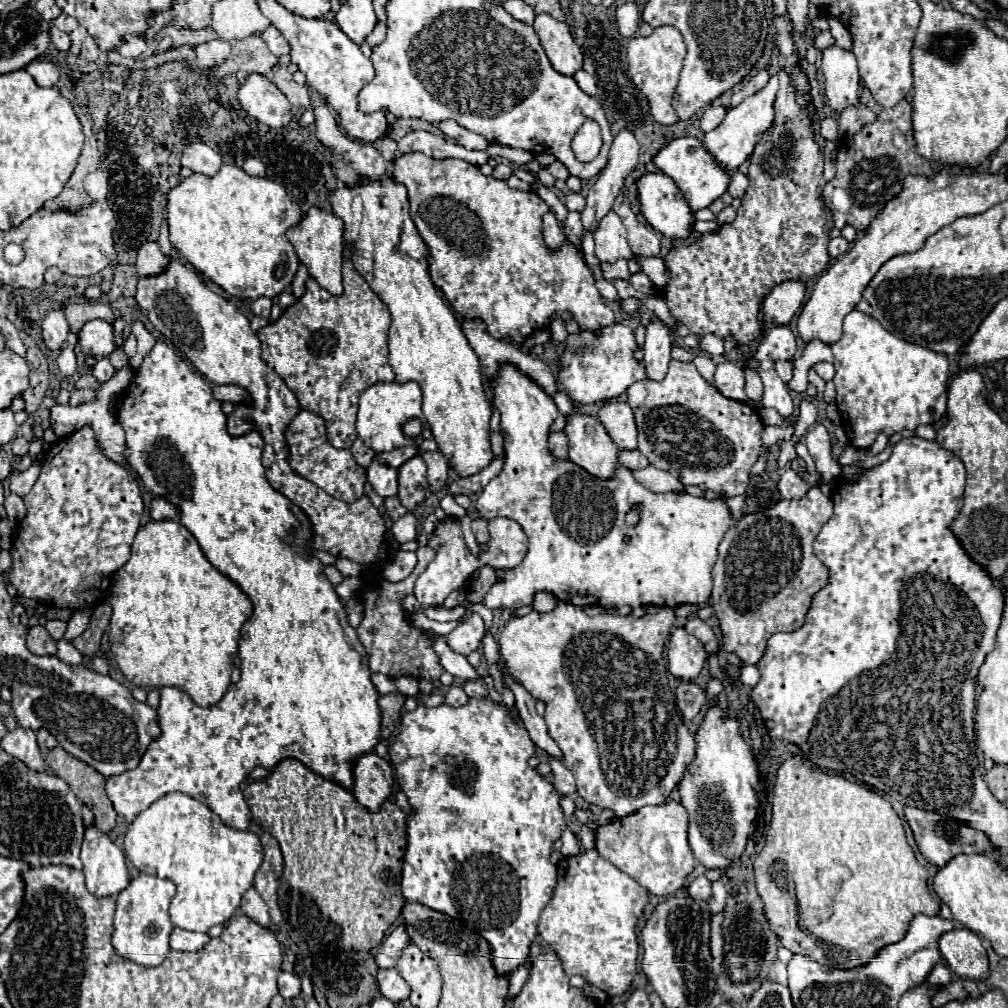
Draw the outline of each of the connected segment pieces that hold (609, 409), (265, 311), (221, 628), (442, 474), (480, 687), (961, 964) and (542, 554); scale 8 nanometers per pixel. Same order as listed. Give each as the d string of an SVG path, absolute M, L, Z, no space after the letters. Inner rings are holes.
M620 400L606 402L598 412L598 420L604 424L608 436L614 440L618 448L622 450L636 448L636 424L628 402Z
M260 297L252 302L251 311L254 315L269 318L273 302L270 298Z
M160 520L160 522L148 522L144 528L138 530L134 542L132 542L132 556L130 560L114 574L112 578L112 586L110 586L110 606L112 606L112 620L110 620L110 638L114 640L116 636L122 638L120 644L112 642L112 652L116 656L116 662L122 670L122 674L140 688L164 688L164 686L176 686L182 688L186 694L190 694L190 698L200 704L200 706L212 706L218 700L222 700L228 684L230 684L230 674L232 674L232 664L238 652L238 640L240 640L240 628L242 624L252 616L252 602L248 600L248 596L232 582L228 580L224 574L220 574L202 554L196 538L178 522L174 520Z
M424 452L422 460L428 466L428 484L430 492L438 492L446 486L448 480L448 460L442 452Z
M468 680L468 682L464 682L464 684L462 684L462 690L464 690L470 698L480 698L480 696L486 696L486 694L488 694L486 686L484 686L482 682L478 682L478 680Z
M956 928L940 938L940 952L948 962L948 968L960 978L986 980L988 956L982 940L966 928Z
M500 364L494 378L484 378L484 392L492 406L500 412L500 434L504 438L504 468L492 478L478 502L476 508L484 520L498 516L516 520L528 536L528 554L512 570L496 572L502 582L496 582L486 598L484 606L490 610L510 608L532 604L536 592L550 592L558 600L586 608L586 606L680 606L696 604L704 606L712 594L712 576L710 570L716 562L716 548L730 526L736 520L730 514L726 504L728 496L720 494L714 500L690 496L688 492L668 492L656 494L638 484L632 472L624 466L618 466L614 478L602 480L590 476L584 468L572 464L570 460L556 460L548 452L548 428L558 416L558 408L552 398L524 372L512 364ZM638 508L640 524L628 526L626 514ZM624 536L630 536L630 544L624 542Z

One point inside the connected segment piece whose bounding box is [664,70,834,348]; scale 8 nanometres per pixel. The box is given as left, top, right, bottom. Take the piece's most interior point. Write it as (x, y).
(717, 284)

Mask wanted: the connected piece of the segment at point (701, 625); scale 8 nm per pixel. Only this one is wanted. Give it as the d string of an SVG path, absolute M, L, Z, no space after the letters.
M688 616L688 620L686 620L684 628L686 628L686 630L692 634L692 636L696 636L696 638L698 638L698 640L700 640L700 642L706 646L708 654L718 652L718 648L720 648L718 638L714 636L712 628L710 628L706 622L702 622L698 616Z

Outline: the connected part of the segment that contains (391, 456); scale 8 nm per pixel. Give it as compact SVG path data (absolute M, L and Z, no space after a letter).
M406 446L406 448L396 448L392 452L382 452L382 454L378 454L378 458L380 458L380 462L390 464L392 468L398 468L406 460L414 458L416 454L418 454L418 446Z

